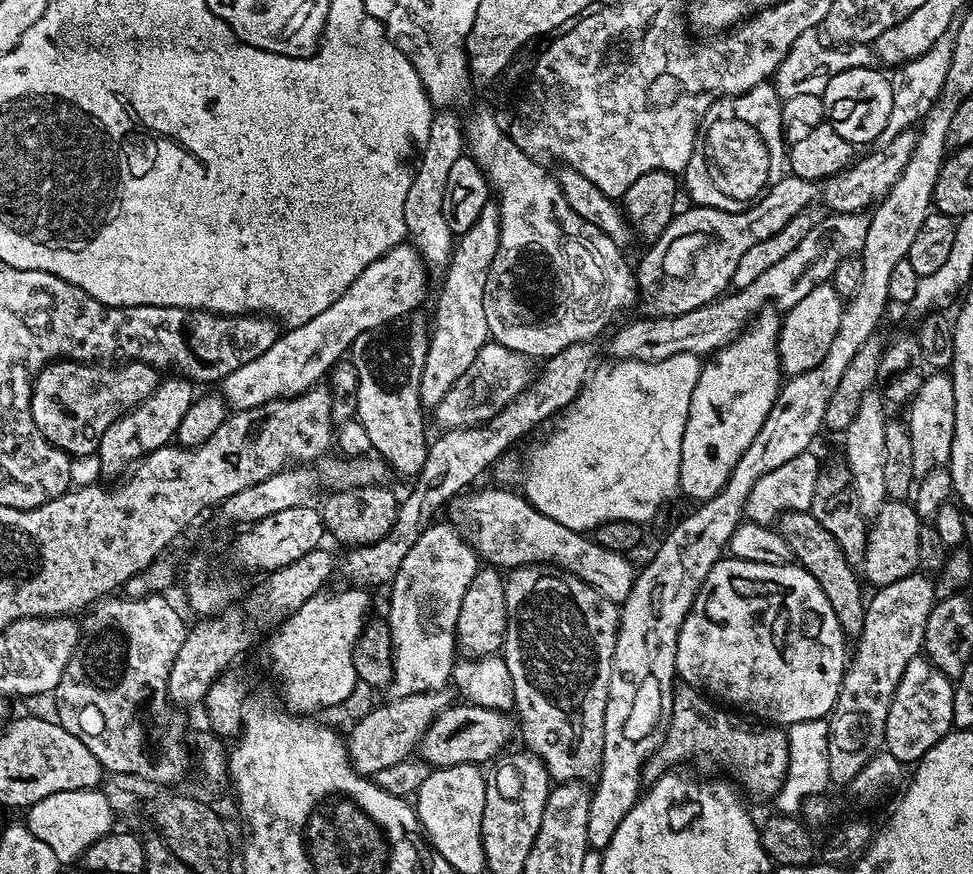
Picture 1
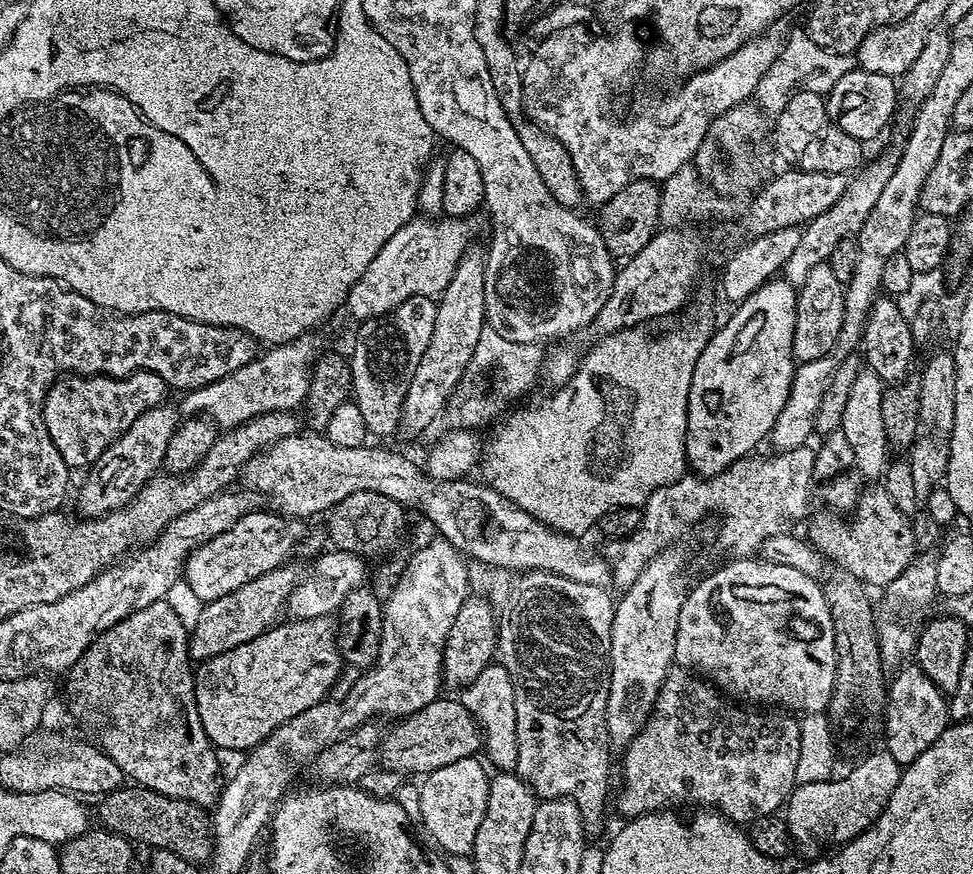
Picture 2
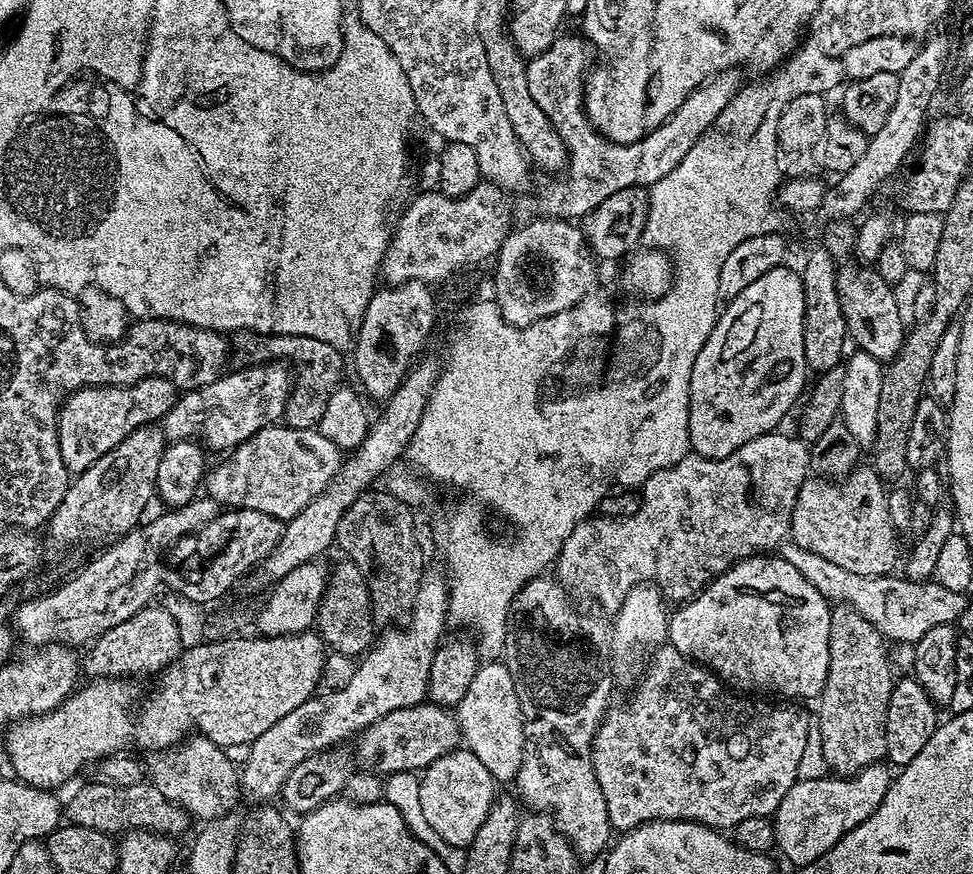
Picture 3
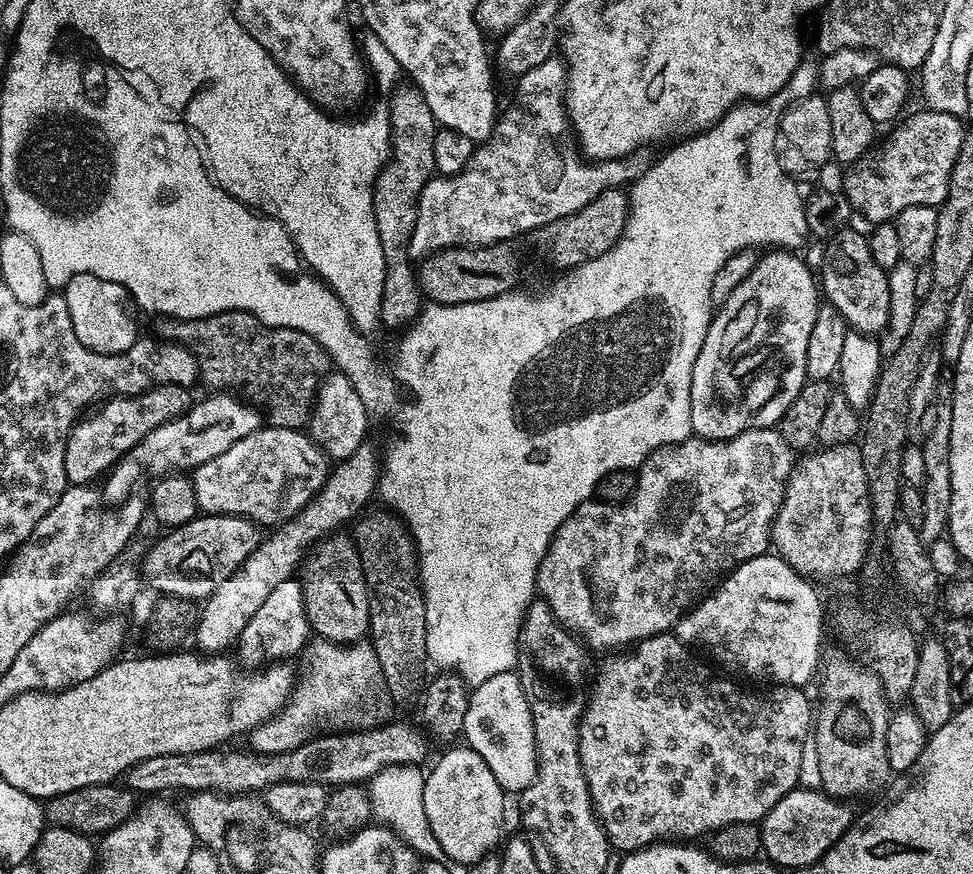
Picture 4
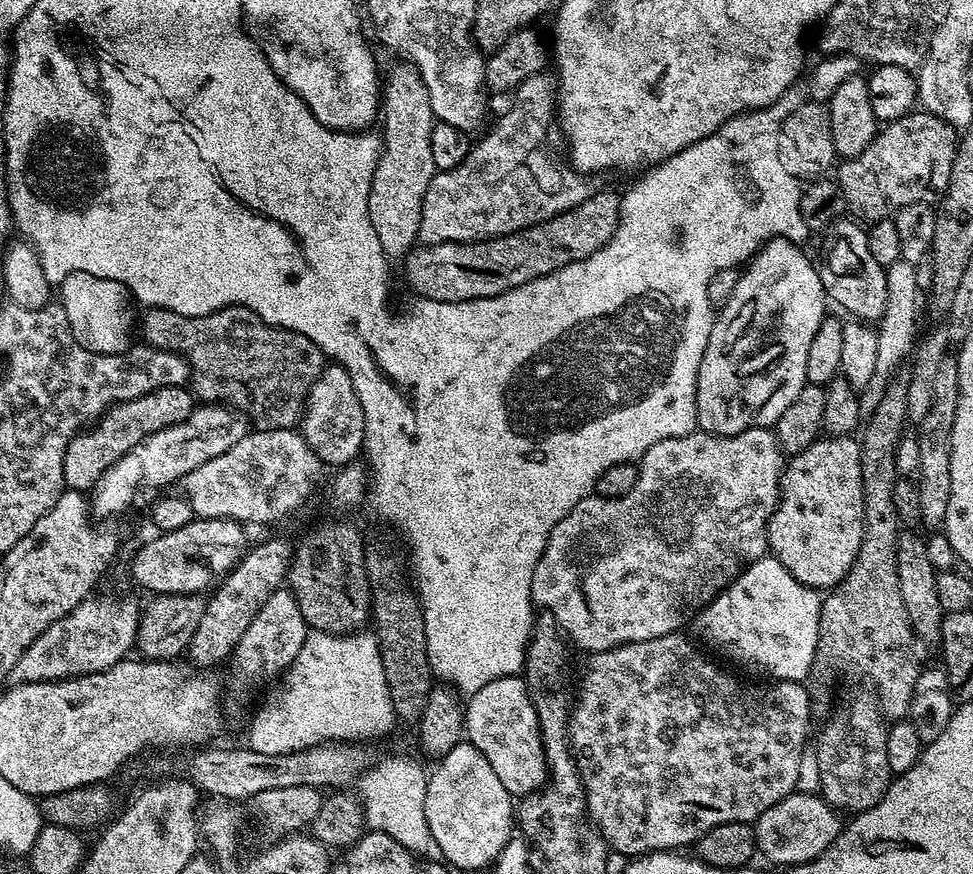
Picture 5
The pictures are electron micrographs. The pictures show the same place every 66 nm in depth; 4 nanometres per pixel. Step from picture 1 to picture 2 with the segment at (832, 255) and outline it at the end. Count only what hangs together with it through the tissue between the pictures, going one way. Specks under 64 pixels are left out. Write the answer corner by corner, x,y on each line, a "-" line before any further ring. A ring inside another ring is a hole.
894,146
889,152
882,153
877,160
869,159
855,173
854,178
849,179
842,198
838,198
838,202
834,202
834,206
830,206
830,210
818,214
818,218
803,225
798,247
784,263
783,279
793,286
802,285
814,266
828,262
830,254
834,254
834,246
838,246
838,242
855,237
860,233
866,218
870,218
870,210
874,210
874,205
878,202
878,197
881,196
886,182
890,182
890,177
894,174
894,166
898,166
899,157
900,148

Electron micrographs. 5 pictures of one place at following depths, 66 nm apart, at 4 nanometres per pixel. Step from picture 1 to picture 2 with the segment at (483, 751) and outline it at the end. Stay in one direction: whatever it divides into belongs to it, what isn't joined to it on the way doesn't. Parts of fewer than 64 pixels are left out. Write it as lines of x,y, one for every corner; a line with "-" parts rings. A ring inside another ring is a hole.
437,698
422,710
397,719
389,732
383,733
380,741
380,760
383,767
401,774
420,772
427,774
450,766
450,762
462,762
462,758
476,756
482,748
482,733
476,719
466,710
459,699

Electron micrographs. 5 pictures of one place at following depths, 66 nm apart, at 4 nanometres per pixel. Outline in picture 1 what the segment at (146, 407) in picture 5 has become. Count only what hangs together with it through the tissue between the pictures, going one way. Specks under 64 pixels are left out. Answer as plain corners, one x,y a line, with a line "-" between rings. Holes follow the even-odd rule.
58,360
46,365
38,373
32,386
32,417
46,439
69,457
88,456
99,449
102,436
117,418
136,408
160,385
162,376
157,369
137,360
120,362
113,366
108,362
81,362

